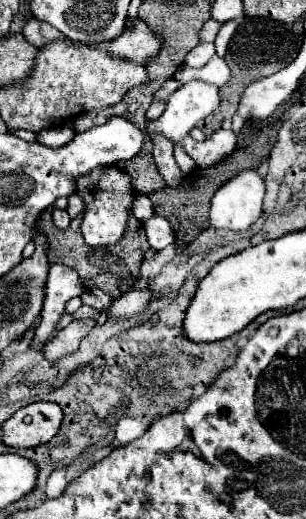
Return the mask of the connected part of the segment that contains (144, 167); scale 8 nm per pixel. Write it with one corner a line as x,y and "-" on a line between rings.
147,142
143,146
143,150
131,162
117,164
119,168
123,168
125,172
131,174
131,184
141,194
151,194
155,190
165,188
163,176
157,172
155,162
151,162
151,160
153,160
151,158
151,142

